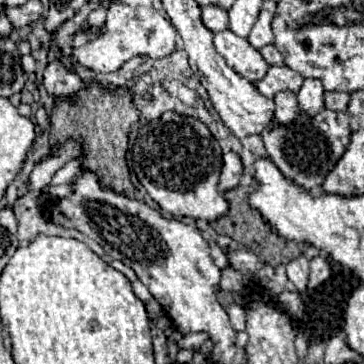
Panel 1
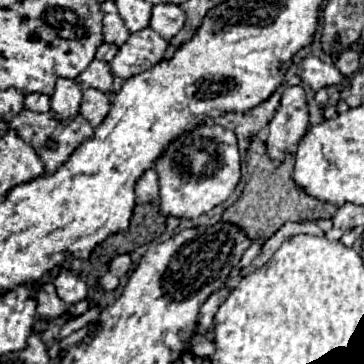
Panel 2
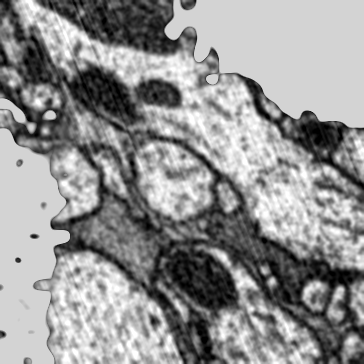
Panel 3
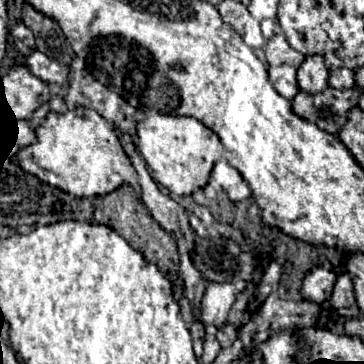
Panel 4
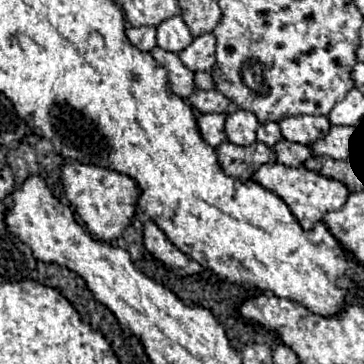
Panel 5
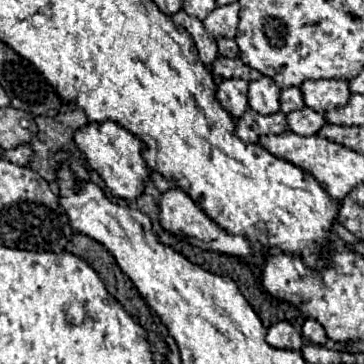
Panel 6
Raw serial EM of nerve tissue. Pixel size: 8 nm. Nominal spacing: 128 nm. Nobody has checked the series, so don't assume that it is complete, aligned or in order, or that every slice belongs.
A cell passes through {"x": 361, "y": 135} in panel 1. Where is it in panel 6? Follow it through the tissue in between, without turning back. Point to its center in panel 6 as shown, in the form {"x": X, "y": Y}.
{"x": 336, "y": 168}

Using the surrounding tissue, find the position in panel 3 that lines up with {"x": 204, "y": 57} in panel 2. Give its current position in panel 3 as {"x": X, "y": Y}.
{"x": 166, "y": 63}

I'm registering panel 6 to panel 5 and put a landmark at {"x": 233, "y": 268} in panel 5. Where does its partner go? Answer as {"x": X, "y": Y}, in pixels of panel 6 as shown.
{"x": 260, "y": 237}

